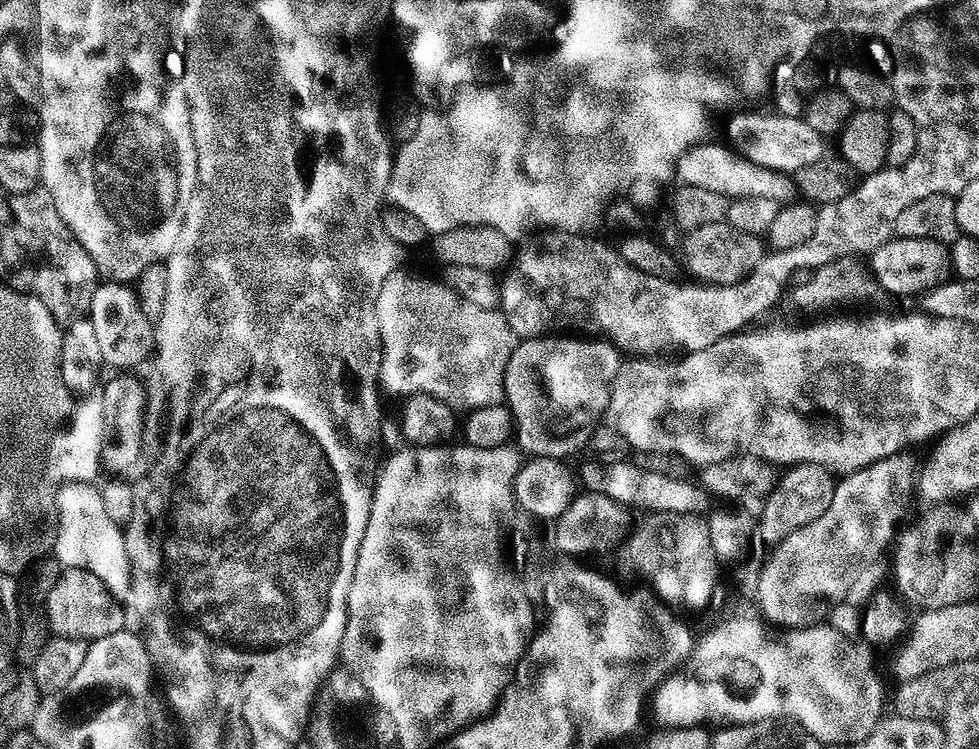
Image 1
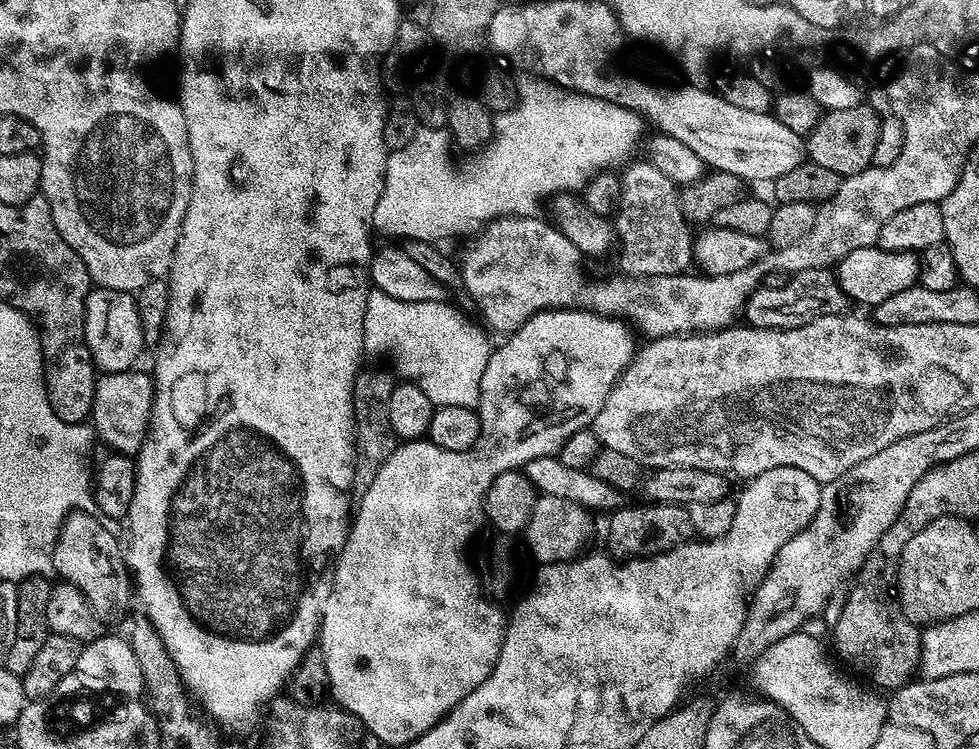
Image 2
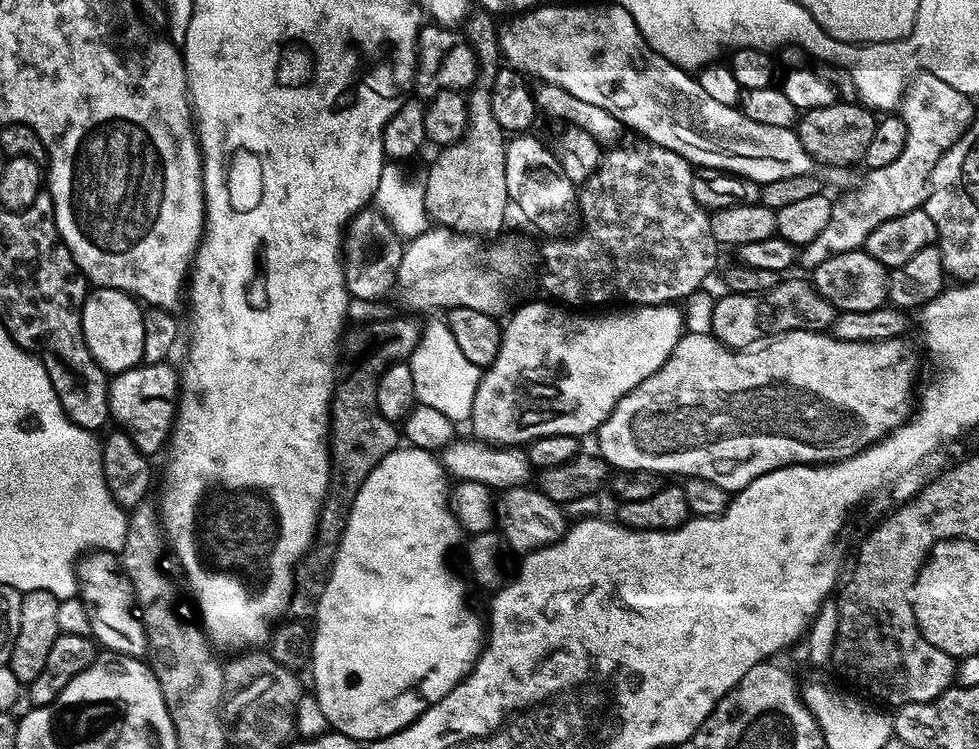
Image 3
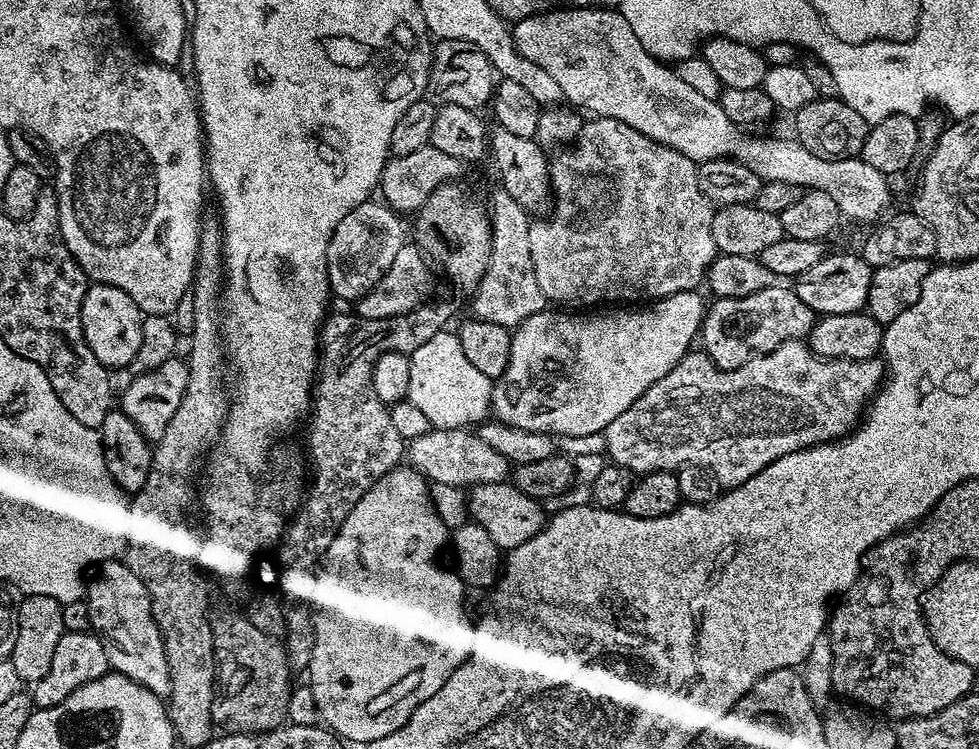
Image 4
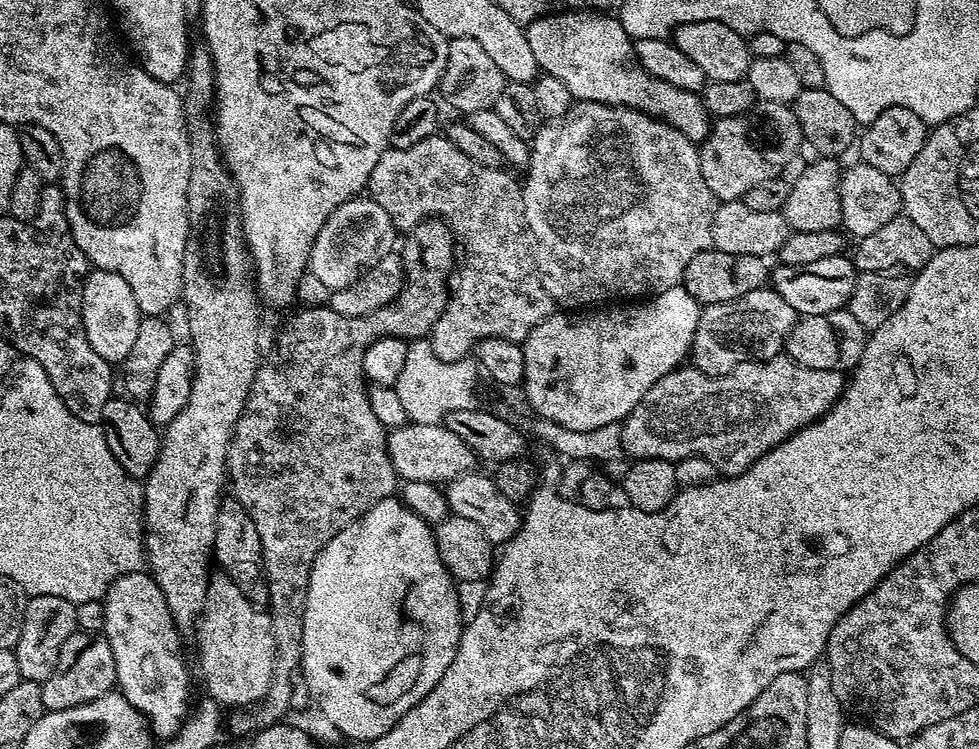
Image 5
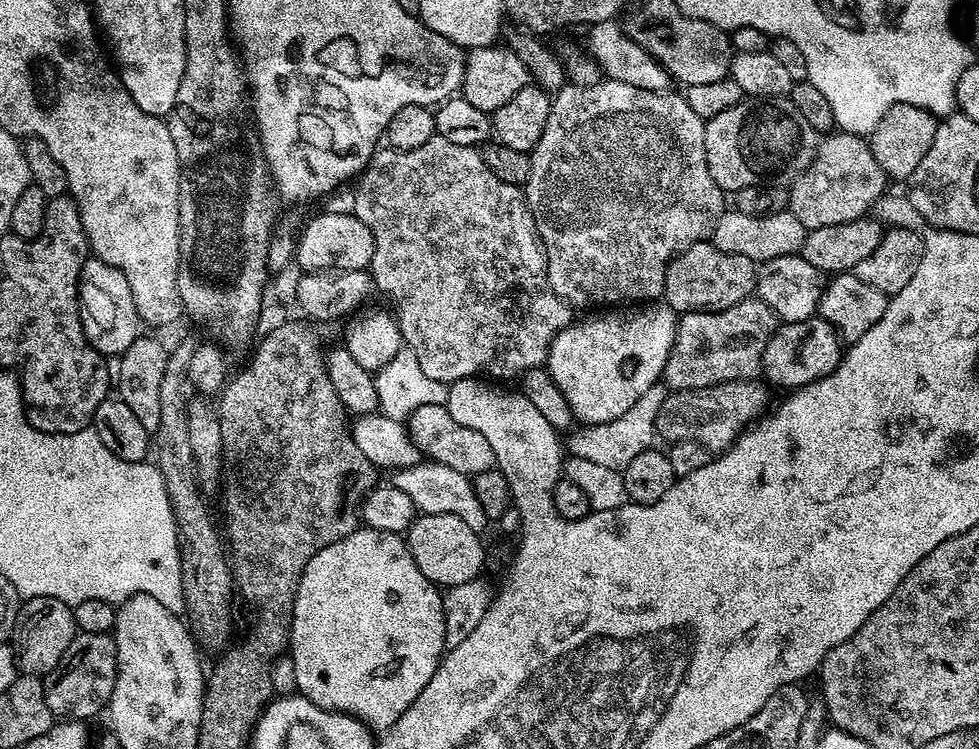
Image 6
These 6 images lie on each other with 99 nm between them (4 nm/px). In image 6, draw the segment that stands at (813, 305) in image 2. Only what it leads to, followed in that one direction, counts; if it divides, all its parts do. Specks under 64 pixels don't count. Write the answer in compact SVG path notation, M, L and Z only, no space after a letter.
M749 298L721 312L685 312L676 325L674 346L662 377L672 392L689 392L755 377L761 371L762 350L778 327L778 319L759 298Z

